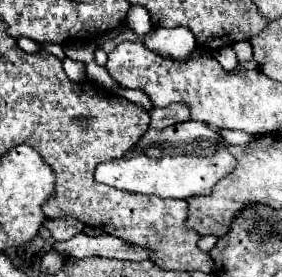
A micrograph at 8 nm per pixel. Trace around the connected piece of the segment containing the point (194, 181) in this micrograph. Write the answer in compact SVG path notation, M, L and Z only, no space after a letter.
M185 121L169 129L147 129L137 145L121 159L97 165L95 179L121 191L187 199L211 193L213 185L235 167L237 159L229 153L227 143L217 129L199 121Z

